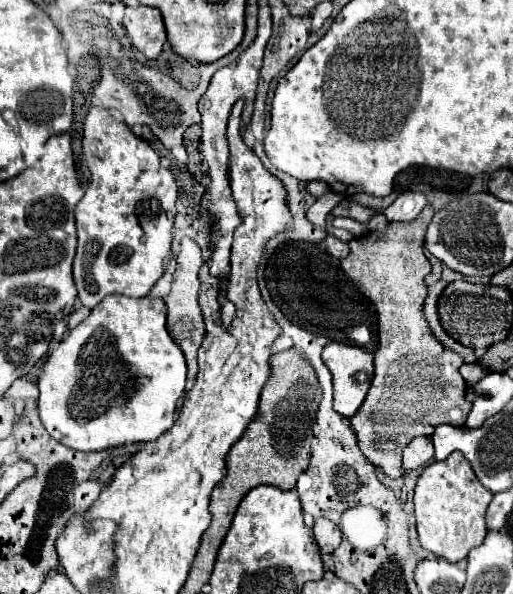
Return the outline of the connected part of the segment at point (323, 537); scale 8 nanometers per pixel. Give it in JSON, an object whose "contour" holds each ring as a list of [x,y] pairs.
{"contour":[[[317,519],[313,525],[313,533],[315,533],[315,539],[319,545],[339,547],[339,543],[341,543],[339,527],[335,527],[335,523],[331,523],[329,519]]]}

